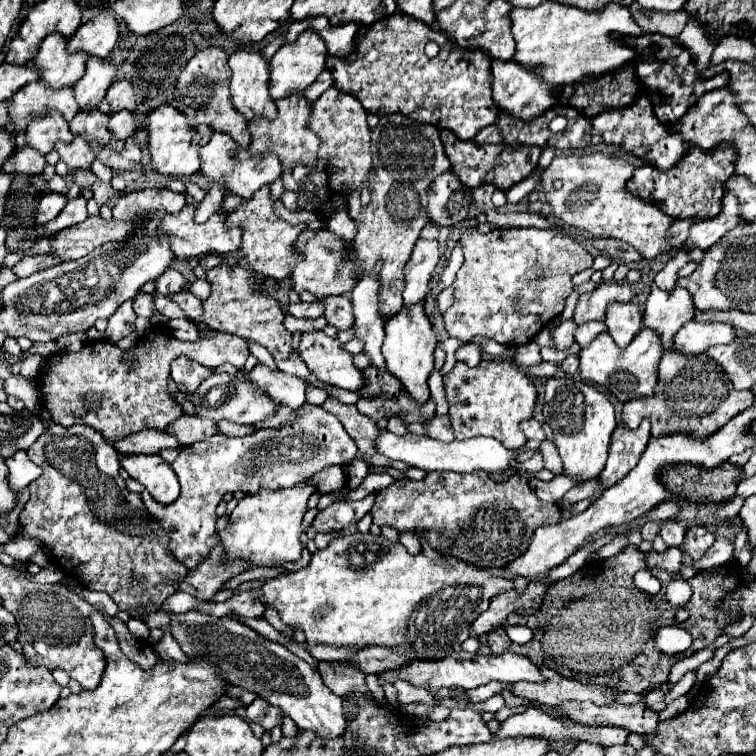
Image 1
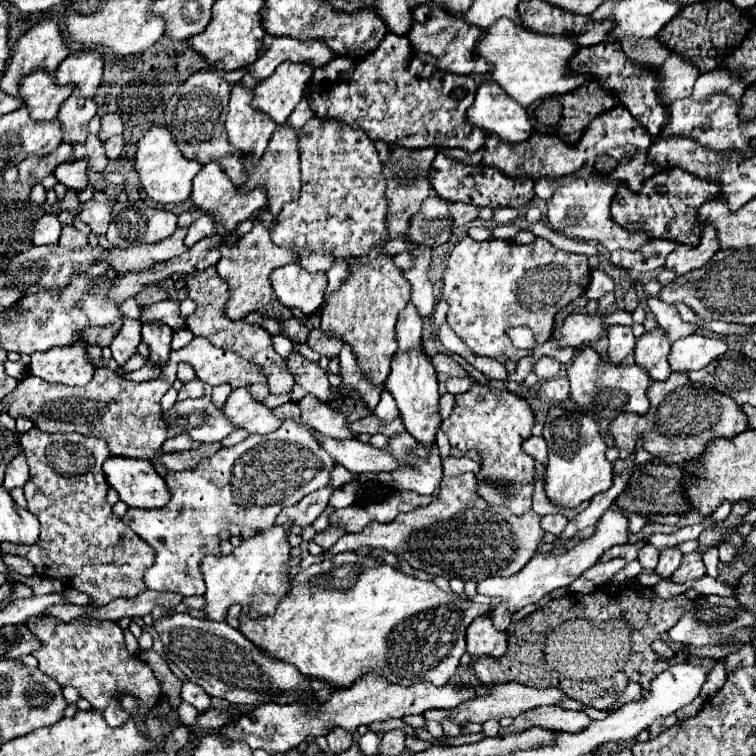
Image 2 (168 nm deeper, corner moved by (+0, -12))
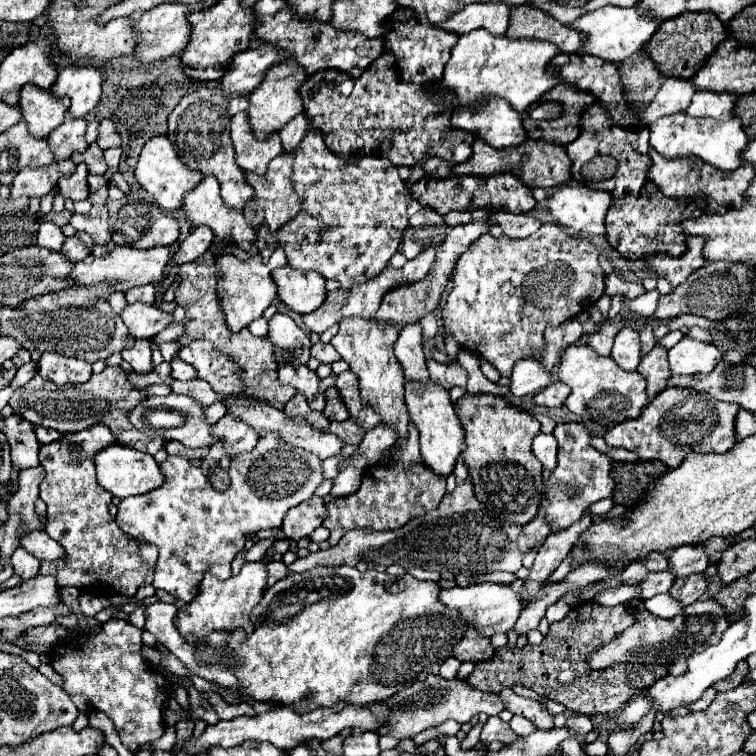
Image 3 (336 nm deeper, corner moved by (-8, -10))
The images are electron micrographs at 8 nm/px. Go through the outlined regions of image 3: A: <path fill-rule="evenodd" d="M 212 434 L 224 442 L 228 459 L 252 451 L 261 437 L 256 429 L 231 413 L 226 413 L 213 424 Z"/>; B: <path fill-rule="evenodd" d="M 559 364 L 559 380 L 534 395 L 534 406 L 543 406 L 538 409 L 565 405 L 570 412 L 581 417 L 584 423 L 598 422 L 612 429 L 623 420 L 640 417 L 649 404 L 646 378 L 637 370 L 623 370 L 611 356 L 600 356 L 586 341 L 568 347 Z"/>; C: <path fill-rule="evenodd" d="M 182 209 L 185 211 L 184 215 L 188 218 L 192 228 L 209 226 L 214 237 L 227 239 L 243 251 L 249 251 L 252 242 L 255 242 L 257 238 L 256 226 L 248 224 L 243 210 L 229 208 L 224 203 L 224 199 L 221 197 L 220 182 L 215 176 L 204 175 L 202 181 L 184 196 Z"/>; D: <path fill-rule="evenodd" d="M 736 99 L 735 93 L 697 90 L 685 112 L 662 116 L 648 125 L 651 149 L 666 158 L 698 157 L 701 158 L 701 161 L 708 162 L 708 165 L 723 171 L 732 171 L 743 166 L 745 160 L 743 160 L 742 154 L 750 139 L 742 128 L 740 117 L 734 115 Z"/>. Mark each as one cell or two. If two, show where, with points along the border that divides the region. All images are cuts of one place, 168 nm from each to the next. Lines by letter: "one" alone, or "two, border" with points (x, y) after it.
A: one
B: two, border (559, 379), (570, 389), (563, 402), (564, 404)
C: one
D: two, border (685, 112), (695, 116), (709, 116), (716, 119), (724, 119), (733, 115)

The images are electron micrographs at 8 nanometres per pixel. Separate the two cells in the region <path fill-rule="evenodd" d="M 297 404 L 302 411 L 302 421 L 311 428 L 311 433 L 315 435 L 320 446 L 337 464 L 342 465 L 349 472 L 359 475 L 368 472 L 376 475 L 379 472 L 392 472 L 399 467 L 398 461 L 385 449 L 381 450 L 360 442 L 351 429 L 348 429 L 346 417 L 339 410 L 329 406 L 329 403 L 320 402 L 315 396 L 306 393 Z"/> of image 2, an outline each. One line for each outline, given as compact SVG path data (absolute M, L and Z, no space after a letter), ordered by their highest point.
M306 395L297 402L302 411L301 419L309 428L320 432L320 435L335 439L353 438L355 435L347 427L347 419L339 410L320 402L315 396Z
M311 429L320 446L324 451L334 459L337 464L349 470L349 472L373 473L392 472L399 467L398 461L388 454L385 449L381 450L364 444L357 437L347 439L329 438L329 436L320 435L320 432Z

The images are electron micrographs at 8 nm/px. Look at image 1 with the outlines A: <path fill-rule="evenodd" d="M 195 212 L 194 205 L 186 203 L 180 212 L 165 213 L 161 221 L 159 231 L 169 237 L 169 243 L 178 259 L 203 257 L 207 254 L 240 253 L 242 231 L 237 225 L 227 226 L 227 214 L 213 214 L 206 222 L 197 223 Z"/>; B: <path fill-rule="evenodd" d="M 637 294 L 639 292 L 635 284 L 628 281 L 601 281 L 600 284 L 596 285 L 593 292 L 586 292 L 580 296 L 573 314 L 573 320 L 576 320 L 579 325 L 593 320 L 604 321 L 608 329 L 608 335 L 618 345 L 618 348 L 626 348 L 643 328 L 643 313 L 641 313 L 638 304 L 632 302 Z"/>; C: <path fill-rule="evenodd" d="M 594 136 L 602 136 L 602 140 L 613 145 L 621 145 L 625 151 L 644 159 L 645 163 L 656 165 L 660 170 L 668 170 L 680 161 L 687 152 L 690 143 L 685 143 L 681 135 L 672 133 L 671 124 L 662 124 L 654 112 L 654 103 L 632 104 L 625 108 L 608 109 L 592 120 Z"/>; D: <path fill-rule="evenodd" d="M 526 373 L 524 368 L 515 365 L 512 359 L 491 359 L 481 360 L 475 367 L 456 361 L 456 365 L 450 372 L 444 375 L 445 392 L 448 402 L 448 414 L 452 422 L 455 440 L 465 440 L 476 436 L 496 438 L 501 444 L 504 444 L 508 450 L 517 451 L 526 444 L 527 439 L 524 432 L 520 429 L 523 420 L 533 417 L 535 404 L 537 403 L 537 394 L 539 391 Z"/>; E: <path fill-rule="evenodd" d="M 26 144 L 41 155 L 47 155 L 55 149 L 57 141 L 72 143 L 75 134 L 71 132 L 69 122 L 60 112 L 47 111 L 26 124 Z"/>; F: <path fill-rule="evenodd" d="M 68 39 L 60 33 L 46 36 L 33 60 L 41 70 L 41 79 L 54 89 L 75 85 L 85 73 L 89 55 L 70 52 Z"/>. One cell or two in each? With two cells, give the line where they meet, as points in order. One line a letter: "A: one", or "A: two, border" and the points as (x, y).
A: one
B: two, border (631, 302), (611, 302), (604, 311), (604, 320)
C: one
D: one
E: one
F: one

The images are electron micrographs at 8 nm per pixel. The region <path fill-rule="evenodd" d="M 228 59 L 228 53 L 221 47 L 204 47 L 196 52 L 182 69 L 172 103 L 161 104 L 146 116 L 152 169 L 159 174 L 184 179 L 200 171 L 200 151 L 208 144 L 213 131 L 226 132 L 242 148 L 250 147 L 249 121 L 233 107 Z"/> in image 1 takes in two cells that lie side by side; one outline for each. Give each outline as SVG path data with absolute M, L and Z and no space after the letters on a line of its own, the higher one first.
M204 47L196 52L182 69L171 105L185 114L188 124L192 127L209 125L212 131L226 132L242 148L249 148L251 143L249 121L233 107L229 91L231 70L228 59L228 53L221 47Z
M161 104L152 113L146 116L146 129L149 131L147 143L152 157L152 169L168 177L187 178L189 175L200 171L200 151L208 144L212 137L212 128L209 125L192 127L188 124L187 117L171 104Z

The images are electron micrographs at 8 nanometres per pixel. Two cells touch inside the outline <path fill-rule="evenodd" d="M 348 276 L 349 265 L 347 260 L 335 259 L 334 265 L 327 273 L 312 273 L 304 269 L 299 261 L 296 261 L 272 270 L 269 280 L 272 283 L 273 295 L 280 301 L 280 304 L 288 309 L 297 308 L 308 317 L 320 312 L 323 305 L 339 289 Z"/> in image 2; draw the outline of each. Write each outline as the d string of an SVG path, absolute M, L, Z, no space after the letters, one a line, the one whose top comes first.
M335 259L334 265L327 271L326 277L328 281L327 289L325 292L325 301L339 289L340 285L345 282L349 276L349 265L347 260Z
M296 261L272 270L269 275L273 295L288 309L297 308L311 316L325 305L326 273L312 273Z

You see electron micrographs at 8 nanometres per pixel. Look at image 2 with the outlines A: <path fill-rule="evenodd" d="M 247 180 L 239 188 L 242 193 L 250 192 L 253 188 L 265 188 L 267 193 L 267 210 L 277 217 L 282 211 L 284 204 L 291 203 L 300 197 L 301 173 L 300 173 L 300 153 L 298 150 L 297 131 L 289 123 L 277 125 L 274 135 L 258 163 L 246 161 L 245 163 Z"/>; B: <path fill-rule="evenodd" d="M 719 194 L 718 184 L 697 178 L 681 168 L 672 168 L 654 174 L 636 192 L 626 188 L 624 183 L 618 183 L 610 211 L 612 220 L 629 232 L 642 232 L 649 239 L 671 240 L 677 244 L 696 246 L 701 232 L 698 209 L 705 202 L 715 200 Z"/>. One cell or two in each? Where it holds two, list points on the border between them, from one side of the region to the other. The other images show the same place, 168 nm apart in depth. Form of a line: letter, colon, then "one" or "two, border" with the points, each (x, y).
A: one
B: one

